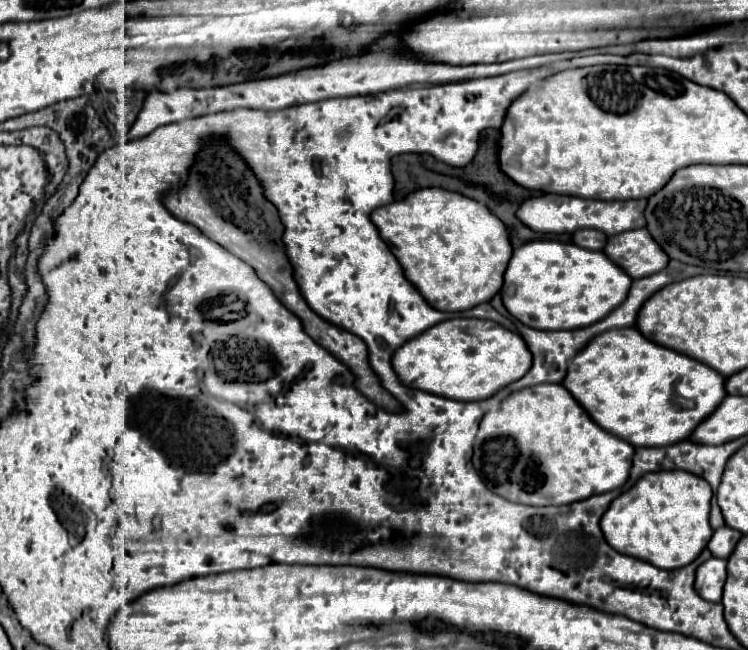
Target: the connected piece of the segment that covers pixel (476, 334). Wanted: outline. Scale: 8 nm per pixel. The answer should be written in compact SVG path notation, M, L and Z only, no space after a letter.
M458 317L458 319L442 321L432 329L426 329L422 335L406 341L400 349L396 349L392 357L392 367L398 373L398 379L408 387L434 393L446 399L456 399L456 401L480 401L492 397L502 387L522 379L532 367L532 353L518 333L504 329L494 321Z

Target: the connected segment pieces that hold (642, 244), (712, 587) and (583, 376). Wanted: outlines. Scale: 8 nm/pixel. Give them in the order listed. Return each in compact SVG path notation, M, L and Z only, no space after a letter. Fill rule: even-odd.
M634 229L612 235L604 247L604 253L632 279L658 273L670 261L664 249L652 241L648 229Z
M708 559L696 569L696 583L694 589L704 597L706 601L720 603L722 599L722 587L726 581L726 561L724 559Z
M636 327L630 329L612 329L594 337L568 365L568 375L562 383L574 399L588 411L588 415L608 433L628 441L634 447L668 447L688 439L696 425L700 425L706 417L710 417L722 399L724 393L724 377L716 373L712 367L694 361L688 355L676 353L654 341L648 341L640 335ZM672 395L680 395L684 403L672 403Z

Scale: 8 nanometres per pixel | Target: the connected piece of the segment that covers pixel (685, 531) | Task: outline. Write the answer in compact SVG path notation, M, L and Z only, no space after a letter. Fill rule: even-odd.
M688 471L646 473L630 491L612 501L602 517L602 531L618 553L644 559L660 569L680 569L692 563L712 537L708 525L712 489L708 481Z

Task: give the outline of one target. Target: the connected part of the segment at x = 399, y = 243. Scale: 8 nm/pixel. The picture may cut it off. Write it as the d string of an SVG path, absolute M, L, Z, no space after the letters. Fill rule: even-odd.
M440 187L412 191L406 199L378 207L370 215L394 257L400 261L406 279L420 291L420 295L438 311L466 311L490 301L504 283L504 269L512 257L506 225L490 213L484 203L464 197Z

